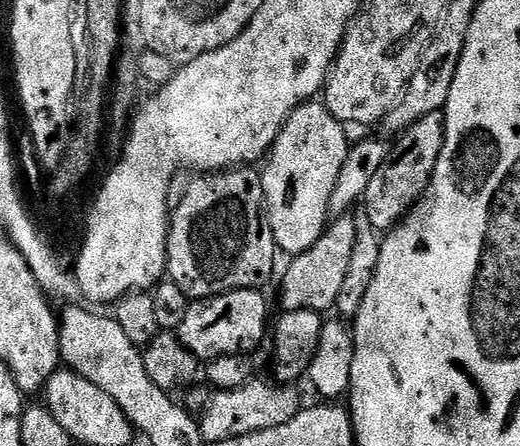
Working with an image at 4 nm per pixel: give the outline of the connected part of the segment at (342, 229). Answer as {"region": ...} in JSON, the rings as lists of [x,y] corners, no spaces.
{"region":[[[338,217],[327,226],[326,232],[303,255],[289,260],[290,268],[282,275],[282,307],[287,311],[316,311],[326,313],[334,307],[336,297],[352,262],[352,248],[356,245],[356,225],[353,218]]]}

